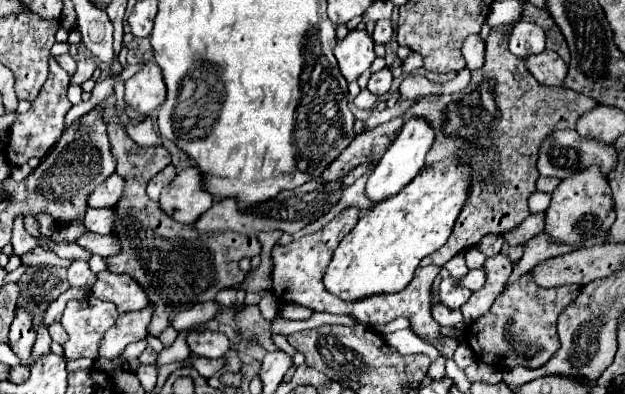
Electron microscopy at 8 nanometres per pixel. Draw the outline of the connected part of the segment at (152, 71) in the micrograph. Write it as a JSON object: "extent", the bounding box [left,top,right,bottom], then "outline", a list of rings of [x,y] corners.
{"extent":[126,63,166,115],"outline":[[[144,63],[144,67],[126,81],[126,101],[146,115],[160,107],[166,99],[166,85],[162,81],[160,67],[156,63]]]}

